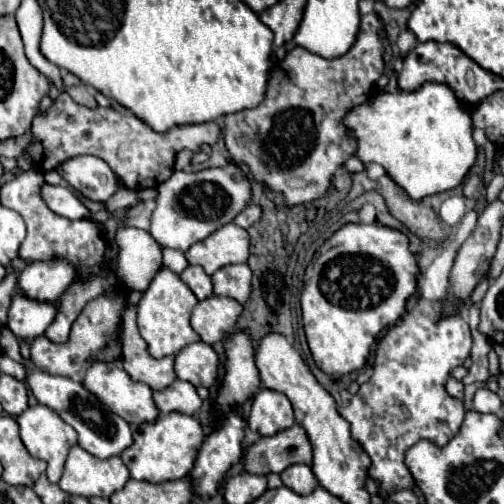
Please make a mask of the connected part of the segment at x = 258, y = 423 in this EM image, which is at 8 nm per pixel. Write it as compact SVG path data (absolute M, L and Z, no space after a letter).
M268 388L260 390L252 400L252 410L248 416L248 428L260 436L274 436L276 432L290 428L294 424L294 410L290 400Z

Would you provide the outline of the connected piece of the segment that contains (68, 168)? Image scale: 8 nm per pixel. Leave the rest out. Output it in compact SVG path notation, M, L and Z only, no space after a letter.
M96 156L70 158L60 168L56 168L56 172L60 172L60 176L74 190L92 202L108 202L108 198L112 198L122 188L112 168Z

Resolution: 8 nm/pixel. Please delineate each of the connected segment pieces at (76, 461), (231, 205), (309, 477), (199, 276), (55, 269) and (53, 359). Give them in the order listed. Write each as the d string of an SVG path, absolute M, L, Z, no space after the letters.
M76 444L70 448L58 486L68 494L84 498L110 498L128 482L128 478L130 472L120 456L100 460Z
M236 164L222 168L208 168L200 172L172 172L172 176L160 184L156 206L150 218L150 234L162 248L174 248L186 252L192 244L204 240L220 226L232 222L236 212L250 200L250 182Z
M292 464L280 476L284 486L288 486L298 494L308 494L318 486L318 480L308 464Z
M188 266L180 274L180 280L194 292L194 296L198 300L204 300L204 298L212 296L212 280L200 266Z
M58 258L48 262L30 262L18 276L20 294L38 302L56 302L76 278L74 268Z
M120 284L116 290L114 298L108 296L100 296L96 300L90 300L86 304L86 308L82 310L82 314L76 318L76 322L72 324L72 332L70 332L70 340L66 344L54 344L48 338L40 336L30 344L30 362L48 372L51 375L60 375L72 378L74 381L82 382L88 362L96 356L96 352L108 344L108 340L114 334L116 324L122 318L124 312L124 304L126 304L126 288Z

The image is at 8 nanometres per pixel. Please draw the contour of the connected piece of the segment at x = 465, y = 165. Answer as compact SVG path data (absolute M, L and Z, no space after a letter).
M436 82L424 84L420 90L414 92L380 92L364 104L350 108L344 116L342 124L348 130L348 136L358 142L356 156L364 162L376 162L384 166L388 176L408 192L410 198L422 200L424 196L432 196L450 188L456 188L466 172L472 168L476 160L476 144L472 140L472 112L468 106L462 106L454 92Z

